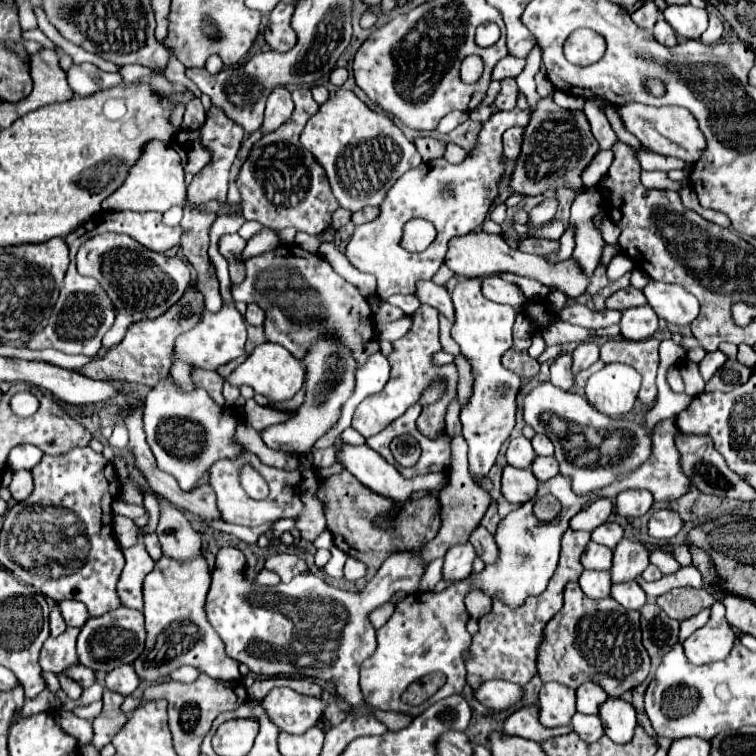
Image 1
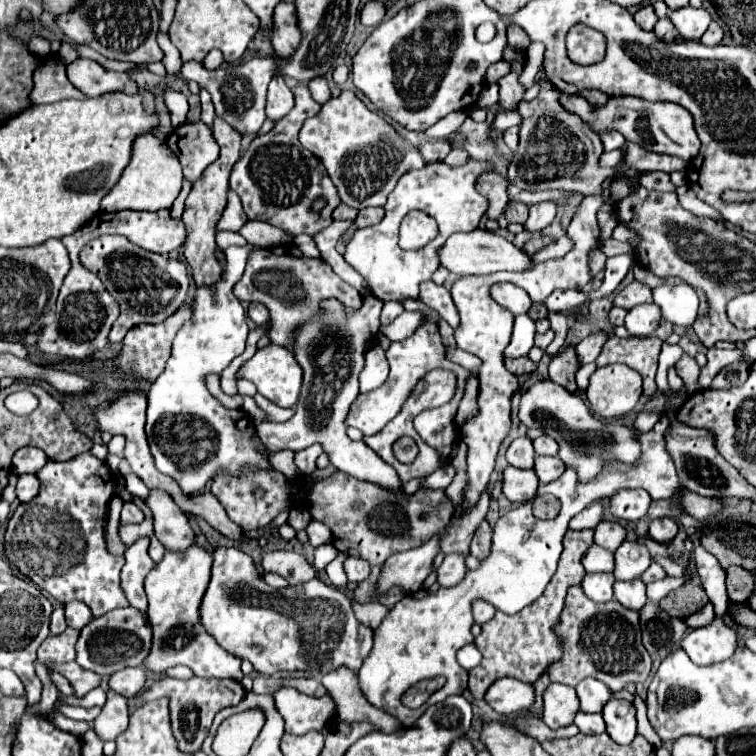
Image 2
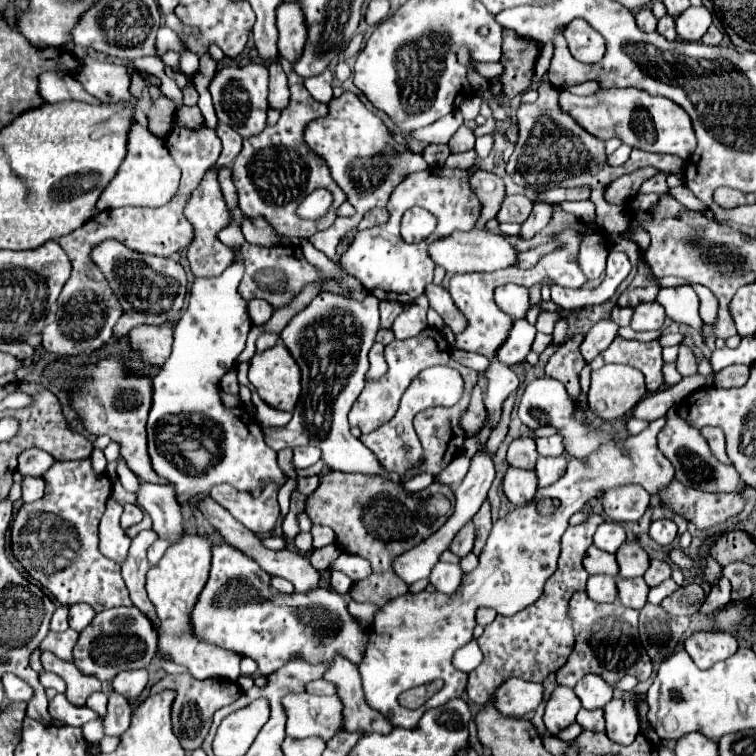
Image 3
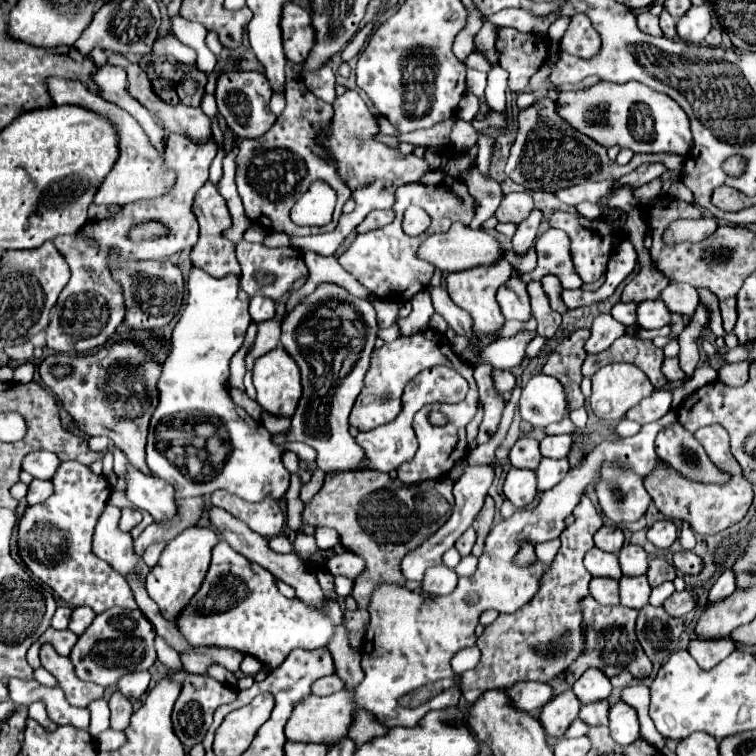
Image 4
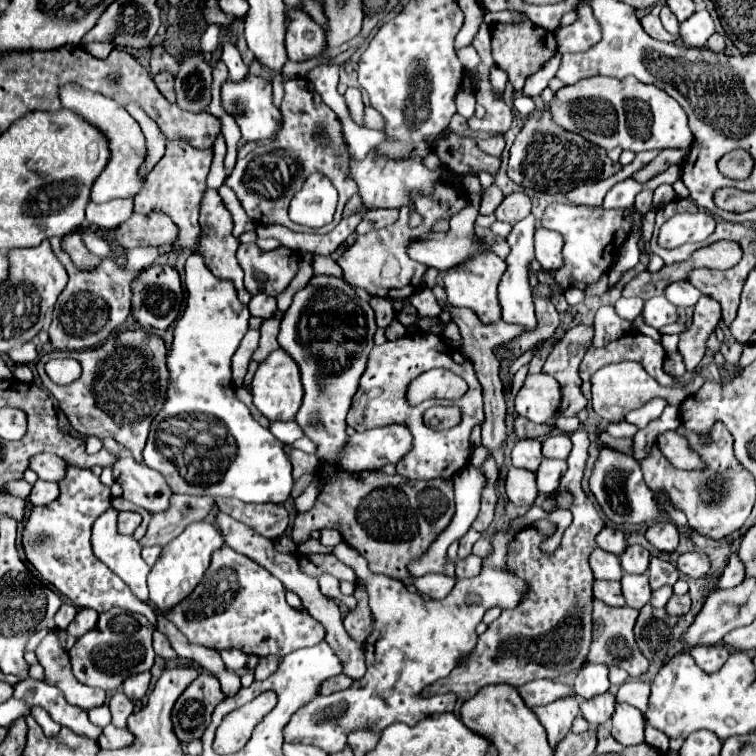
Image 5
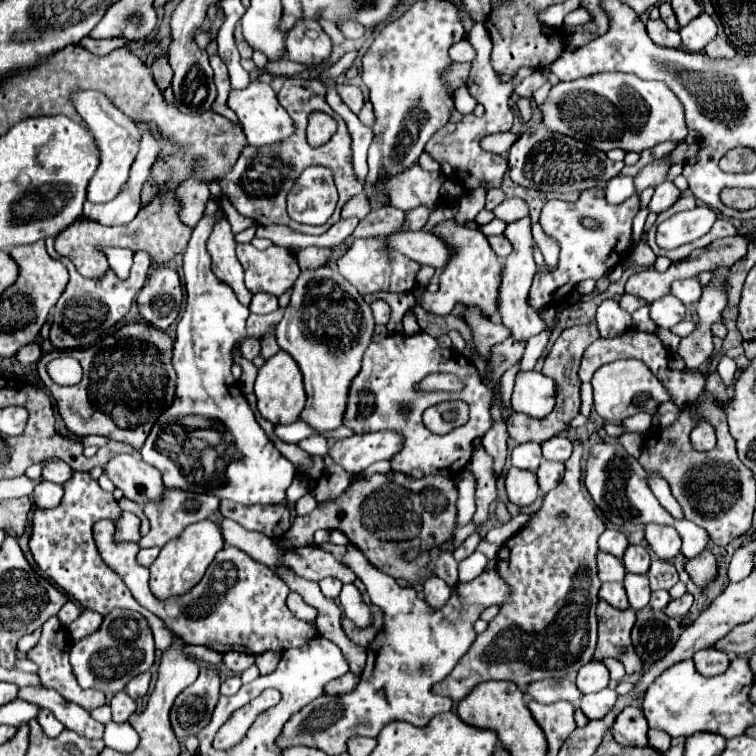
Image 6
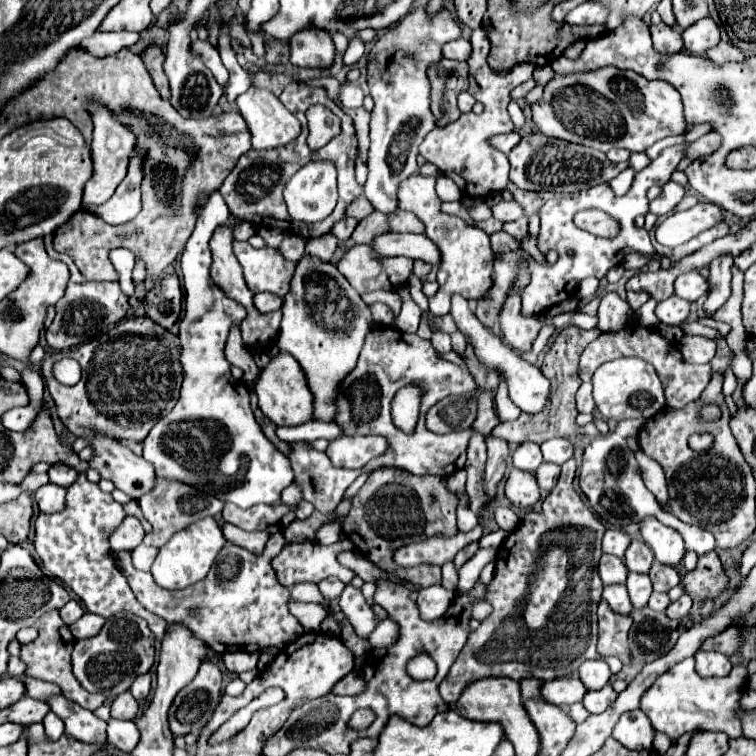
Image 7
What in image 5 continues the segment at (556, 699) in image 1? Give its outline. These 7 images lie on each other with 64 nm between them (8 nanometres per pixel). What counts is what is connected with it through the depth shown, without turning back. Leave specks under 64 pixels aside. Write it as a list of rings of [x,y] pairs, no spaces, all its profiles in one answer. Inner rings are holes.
[[[564,696],[552,704],[534,708],[534,714],[548,732],[548,742],[552,748],[570,732],[572,720],[578,716],[578,712],[578,700],[574,696]]]

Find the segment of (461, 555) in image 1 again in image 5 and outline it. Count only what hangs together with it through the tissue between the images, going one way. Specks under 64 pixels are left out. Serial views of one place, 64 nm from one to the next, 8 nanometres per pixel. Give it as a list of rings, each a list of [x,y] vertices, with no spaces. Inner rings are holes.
[[[430,572],[430,574],[414,580],[414,586],[418,588],[418,592],[428,594],[428,596],[432,596],[436,600],[446,598],[450,594],[450,590],[454,588],[454,584],[456,584],[456,578],[446,576],[442,572]]]

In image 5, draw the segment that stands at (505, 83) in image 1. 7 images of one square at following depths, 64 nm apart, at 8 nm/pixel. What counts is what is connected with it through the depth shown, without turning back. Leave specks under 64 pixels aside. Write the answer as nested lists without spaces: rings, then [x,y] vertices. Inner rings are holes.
[[[526,20],[522,24],[514,24],[514,26],[504,24],[504,26],[498,26],[498,28],[490,28],[490,32],[492,32],[492,58],[494,58],[498,68],[508,72],[510,84],[516,92],[520,92],[524,88],[526,78],[532,76],[536,70],[540,70],[542,64],[556,52],[556,36],[554,33],[534,26],[530,20]]]

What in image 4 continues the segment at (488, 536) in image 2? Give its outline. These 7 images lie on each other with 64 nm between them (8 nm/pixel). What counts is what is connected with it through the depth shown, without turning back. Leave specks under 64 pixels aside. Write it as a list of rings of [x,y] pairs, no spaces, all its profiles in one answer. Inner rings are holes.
[[[488,496],[486,502],[484,502],[484,506],[482,506],[482,510],[480,510],[480,514],[478,514],[478,518],[474,518],[474,524],[472,524],[474,530],[476,530],[476,534],[478,534],[478,540],[476,540],[474,550],[472,550],[474,556],[482,554],[484,540],[486,540],[490,528],[492,528],[492,520],[494,520],[494,500]]]

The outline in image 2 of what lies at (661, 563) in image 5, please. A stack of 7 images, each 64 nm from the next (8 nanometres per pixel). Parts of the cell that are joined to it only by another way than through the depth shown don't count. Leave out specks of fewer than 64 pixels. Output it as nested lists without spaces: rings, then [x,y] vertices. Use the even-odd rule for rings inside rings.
[[[652,562],[652,564],[648,566],[648,570],[642,574],[642,582],[644,582],[644,584],[648,584],[648,582],[660,580],[660,578],[664,578],[664,576],[666,576],[666,572],[662,570],[662,566],[660,566],[660,564],[656,564],[656,562]]]

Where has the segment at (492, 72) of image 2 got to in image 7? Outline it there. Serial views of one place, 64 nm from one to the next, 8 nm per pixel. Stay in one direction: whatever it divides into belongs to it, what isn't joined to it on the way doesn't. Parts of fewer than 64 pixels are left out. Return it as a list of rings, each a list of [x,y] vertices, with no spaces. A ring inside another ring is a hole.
[[[458,38],[444,46],[444,58],[450,58],[450,60],[468,60],[470,54],[472,54],[472,46],[466,38]]]

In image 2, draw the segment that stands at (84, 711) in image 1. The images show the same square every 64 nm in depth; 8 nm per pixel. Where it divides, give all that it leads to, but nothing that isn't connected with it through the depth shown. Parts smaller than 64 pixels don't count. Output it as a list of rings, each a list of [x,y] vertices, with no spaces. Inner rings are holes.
[[[56,702],[56,708],[68,716],[68,718],[74,718],[74,720],[84,720],[84,722],[92,722],[98,714],[100,714],[100,708],[94,706],[94,708],[74,708],[74,706],[64,706],[62,702]]]

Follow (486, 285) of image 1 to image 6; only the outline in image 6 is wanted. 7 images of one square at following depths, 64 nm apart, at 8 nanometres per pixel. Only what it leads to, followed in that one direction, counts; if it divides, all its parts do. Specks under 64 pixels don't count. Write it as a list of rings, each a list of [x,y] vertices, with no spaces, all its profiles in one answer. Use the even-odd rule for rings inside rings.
[[[530,216],[508,224],[504,235],[511,242],[513,250],[506,260],[504,274],[502,274],[502,286],[500,286],[500,296],[498,296],[498,312],[502,316],[502,324],[512,330],[512,336],[518,338],[518,340],[526,340],[526,338],[536,336],[542,330],[546,330],[546,324],[540,320],[538,312],[528,302],[530,284],[532,284],[534,272],[536,272],[536,262],[532,260],[534,240],[531,233]]]

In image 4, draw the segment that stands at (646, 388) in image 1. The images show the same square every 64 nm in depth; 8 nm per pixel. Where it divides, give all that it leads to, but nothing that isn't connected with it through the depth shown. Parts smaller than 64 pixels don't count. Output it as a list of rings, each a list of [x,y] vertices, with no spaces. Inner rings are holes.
[[[620,336],[618,340],[614,340],[614,344],[608,350],[600,352],[598,356],[596,354],[586,356],[582,374],[592,376],[598,368],[602,368],[610,362],[634,364],[648,376],[648,380],[652,382],[652,386],[656,390],[666,386],[666,378],[660,370],[662,362],[664,362],[664,354],[662,354],[662,348],[656,348],[652,342],[638,340],[636,336]]]

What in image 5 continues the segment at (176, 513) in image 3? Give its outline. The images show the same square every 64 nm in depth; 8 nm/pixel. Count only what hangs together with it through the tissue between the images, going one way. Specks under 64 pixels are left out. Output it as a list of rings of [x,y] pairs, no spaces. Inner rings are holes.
[[[122,456],[112,464],[114,480],[120,482],[122,494],[132,504],[146,508],[148,512],[164,512],[170,508],[172,490],[168,482],[156,470],[150,470],[144,462],[134,462],[130,456]]]

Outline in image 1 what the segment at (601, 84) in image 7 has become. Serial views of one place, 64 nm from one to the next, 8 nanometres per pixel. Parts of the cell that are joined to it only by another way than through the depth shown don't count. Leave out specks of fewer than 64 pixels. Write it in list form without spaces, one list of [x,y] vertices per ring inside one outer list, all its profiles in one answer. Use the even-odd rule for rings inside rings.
[[[560,90],[552,92],[552,100],[564,110],[582,110],[582,106],[584,106],[584,98],[572,96],[572,94],[566,94],[566,92],[560,92]],[[630,104],[616,110],[622,116],[626,130],[632,132],[646,148],[650,148],[656,154],[674,156],[674,158],[684,160],[686,164],[694,164],[706,150],[706,138],[702,136],[702,130],[698,128],[698,120],[686,108],[678,108],[678,106],[654,108],[654,106]]]

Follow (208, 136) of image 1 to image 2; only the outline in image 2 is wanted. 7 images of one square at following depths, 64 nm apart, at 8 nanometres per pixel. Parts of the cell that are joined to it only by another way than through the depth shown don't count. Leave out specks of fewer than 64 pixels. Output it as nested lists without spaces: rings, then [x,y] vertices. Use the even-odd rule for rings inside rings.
[[[214,118],[212,126],[212,136],[216,140],[216,144],[220,146],[220,156],[202,172],[202,176],[198,178],[198,182],[192,184],[192,190],[186,198],[186,208],[184,208],[184,216],[182,222],[186,226],[186,242],[184,242],[184,256],[188,260],[188,264],[192,266],[192,276],[196,286],[212,286],[220,280],[220,264],[214,258],[214,226],[218,222],[218,218],[222,216],[224,208],[226,208],[226,192],[228,192],[228,178],[230,178],[230,170],[238,160],[240,154],[240,140],[242,134],[238,130],[234,130],[228,122],[224,122],[222,118]]]

